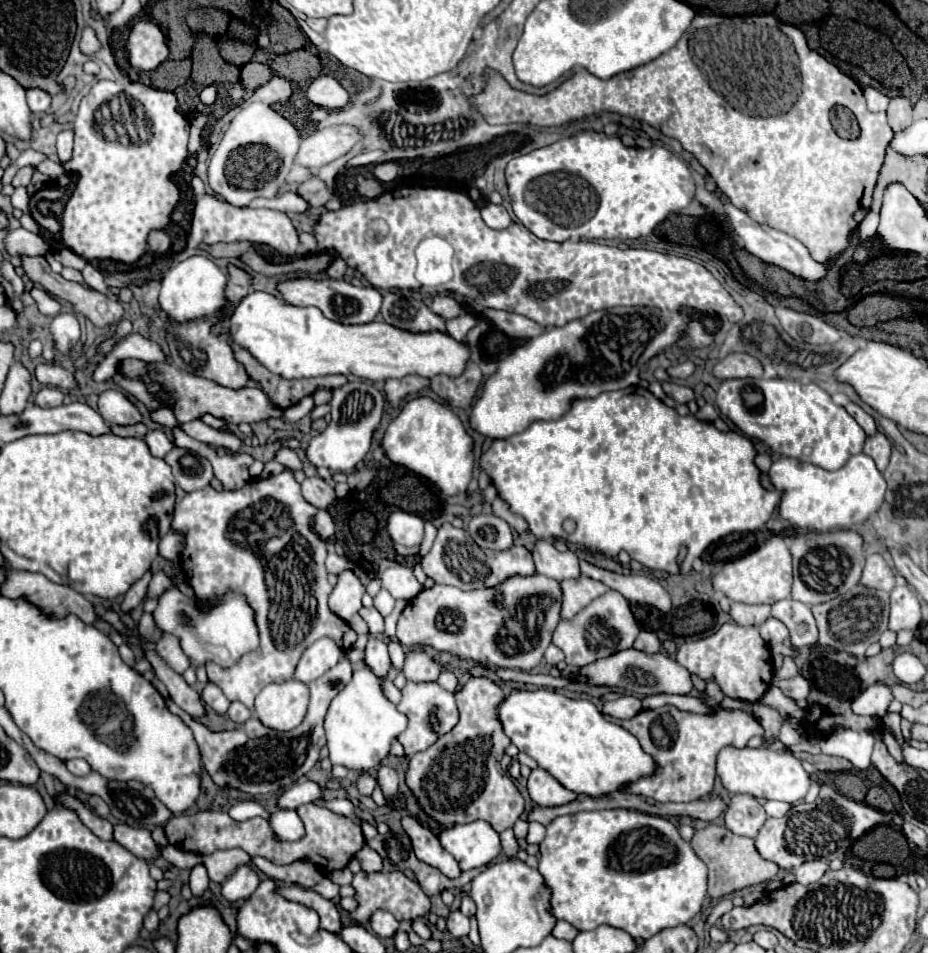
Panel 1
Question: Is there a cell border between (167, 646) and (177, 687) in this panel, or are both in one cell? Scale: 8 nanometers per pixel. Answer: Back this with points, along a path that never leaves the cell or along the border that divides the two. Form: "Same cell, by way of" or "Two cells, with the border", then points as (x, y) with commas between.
Two cells, with the border (152, 649), (156, 652), (157, 658), (160, 658), (161, 662), (163, 662), (166, 667), (172, 668), (172, 671), (177, 672), (177, 674), (183, 675)

